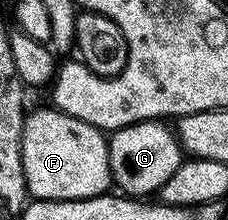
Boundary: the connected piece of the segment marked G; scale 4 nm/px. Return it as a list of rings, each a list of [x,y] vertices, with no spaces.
[[[166,121],[157,122],[138,122],[132,126],[127,126],[123,130],[114,131],[110,135],[111,143],[111,177],[116,187],[120,186],[124,195],[130,196],[136,200],[147,200],[152,196],[158,195],[165,188],[165,184],[169,184],[169,180],[173,180],[173,176],[177,176],[177,172],[183,167],[185,155],[183,147],[179,145],[179,140],[174,129],[171,130]]]

